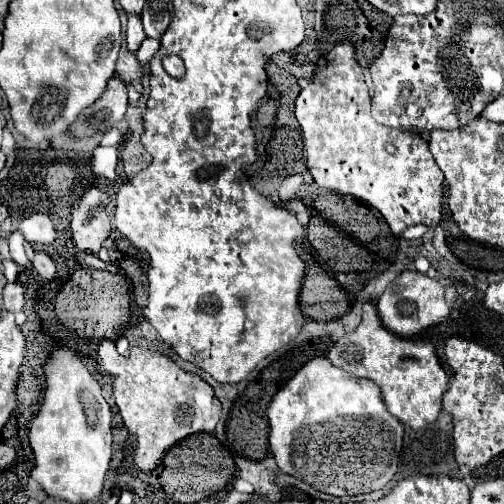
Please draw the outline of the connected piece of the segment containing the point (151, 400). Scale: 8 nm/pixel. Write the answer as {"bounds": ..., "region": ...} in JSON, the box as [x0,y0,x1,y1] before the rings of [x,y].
{"bounds":[98,340,220,472],"region":[[[104,340],[98,348],[100,360],[104,368],[114,376],[112,382],[112,396],[120,410],[120,416],[124,420],[124,426],[130,434],[136,436],[136,464],[144,472],[154,470],[166,450],[174,446],[176,442],[184,440],[190,434],[196,432],[214,432],[218,420],[220,420],[220,400],[214,396],[214,390],[208,382],[204,382],[198,374],[182,370],[172,358],[160,352],[150,352],[144,348],[132,348],[128,356],[120,356],[116,352],[116,346],[112,340]]]}

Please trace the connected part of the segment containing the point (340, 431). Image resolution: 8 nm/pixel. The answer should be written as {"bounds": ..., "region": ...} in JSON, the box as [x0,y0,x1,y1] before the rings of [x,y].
{"bounds":[268,356,404,496],"region":[[[318,356],[304,364],[296,376],[274,394],[268,410],[270,452],[282,472],[296,476],[320,492],[354,496],[384,488],[398,470],[404,426],[394,418],[382,398],[380,388],[366,378],[356,378],[330,364],[326,356]]]}

